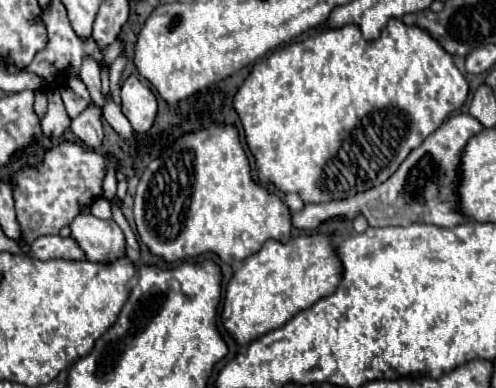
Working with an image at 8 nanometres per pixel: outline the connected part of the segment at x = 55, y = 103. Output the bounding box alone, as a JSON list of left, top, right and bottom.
[41,89,71,139]

